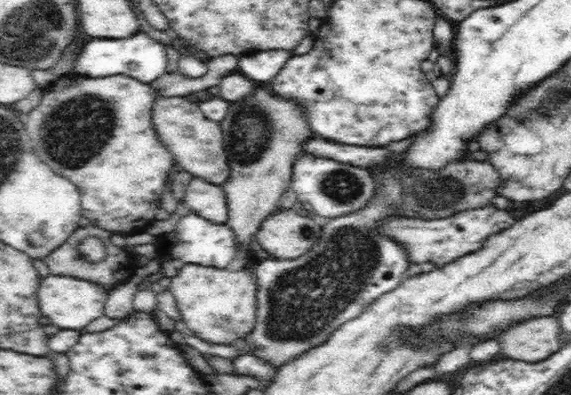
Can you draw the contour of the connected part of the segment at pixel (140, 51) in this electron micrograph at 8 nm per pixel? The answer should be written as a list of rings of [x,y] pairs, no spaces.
[[[139,30],[139,34],[134,34],[129,39],[95,39],[87,42],[83,50],[79,50],[79,56],[75,58],[75,70],[69,71],[79,77],[89,76],[89,79],[102,79],[103,76],[121,74],[149,84],[159,76],[163,76],[166,67],[165,45],[146,33],[141,34]]]

